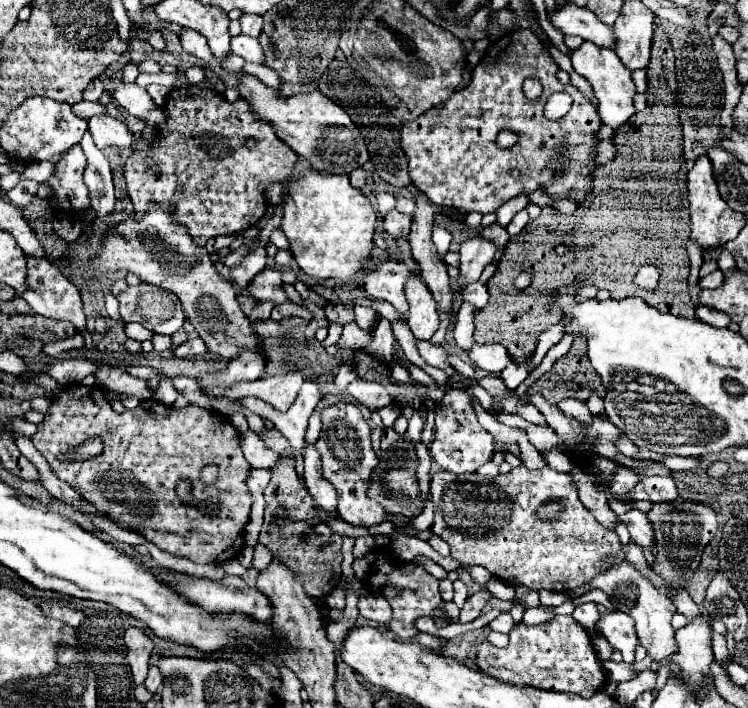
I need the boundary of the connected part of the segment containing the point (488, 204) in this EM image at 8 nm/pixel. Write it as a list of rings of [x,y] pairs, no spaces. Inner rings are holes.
[[[513,28],[505,32],[501,38],[493,40],[485,56],[473,68],[471,82],[461,92],[453,92],[453,98],[449,98],[445,106],[437,106],[437,110],[427,110],[425,114],[421,114],[421,118],[403,124],[401,146],[407,154],[409,176],[415,182],[415,186],[423,194],[427,194],[431,202],[455,208],[463,214],[473,210],[481,214],[493,212],[519,192],[533,192],[537,188],[545,188],[553,198],[571,196],[577,202],[581,202],[585,194],[591,190],[591,152],[597,146],[593,134],[599,130],[601,118],[597,114],[597,108],[577,88],[563,86],[557,80],[557,72],[559,66],[555,64],[553,56],[547,52],[545,44],[535,32]],[[527,78],[535,78],[543,86],[543,94],[537,100],[529,100],[523,92],[523,82]],[[553,92],[567,92],[573,98],[571,110],[559,120],[547,120],[543,116],[545,100]],[[505,128],[519,136],[519,142],[513,148],[497,146],[497,134]]]

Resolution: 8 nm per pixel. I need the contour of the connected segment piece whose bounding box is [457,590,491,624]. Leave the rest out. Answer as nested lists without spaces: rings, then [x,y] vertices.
[[[479,590],[479,592],[475,592],[473,596],[469,596],[469,598],[465,600],[465,604],[463,604],[461,612],[459,612],[457,622],[461,622],[461,624],[473,622],[473,620],[481,614],[481,608],[487,604],[487,600],[489,600],[489,598],[491,598],[491,594],[489,594],[487,590]]]

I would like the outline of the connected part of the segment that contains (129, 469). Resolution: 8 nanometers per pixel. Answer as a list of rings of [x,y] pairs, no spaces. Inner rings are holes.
[[[63,394],[49,398],[49,410],[45,412],[43,422],[37,424],[37,434],[31,438],[31,442],[49,462],[53,474],[59,480],[79,490],[79,494],[103,516],[115,520],[121,526],[135,528],[135,532],[143,534],[157,548],[175,556],[185,556],[197,564],[221,564],[229,558],[235,558],[243,548],[243,528],[249,520],[251,510],[251,498],[245,486],[245,478],[251,466],[241,452],[239,432],[229,424],[229,420],[221,418],[219,414],[193,404],[185,408],[171,408],[157,400],[145,400],[135,410],[125,410],[117,414],[113,412],[111,402],[105,400],[103,394]],[[95,436],[103,440],[103,452],[99,456],[87,460],[59,460],[61,454],[75,452],[83,442]],[[211,462],[219,466],[219,478],[215,484],[207,486],[199,482],[199,470],[201,466]],[[181,480],[191,480],[191,496],[197,502],[219,504],[219,510],[205,514],[201,508],[181,502],[175,492]]]

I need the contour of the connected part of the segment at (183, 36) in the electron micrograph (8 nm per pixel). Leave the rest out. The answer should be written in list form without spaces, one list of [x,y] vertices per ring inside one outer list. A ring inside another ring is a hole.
[[[183,27],[179,33],[179,38],[180,44],[187,53],[205,62],[210,62],[214,59],[207,39],[195,30]]]

